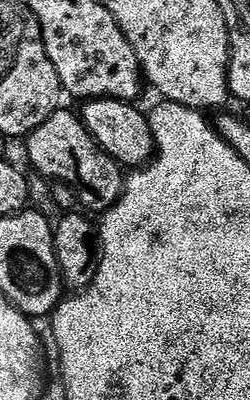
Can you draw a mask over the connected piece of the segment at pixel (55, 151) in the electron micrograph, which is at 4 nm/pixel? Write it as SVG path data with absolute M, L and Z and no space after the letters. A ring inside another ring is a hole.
M60 109L52 117L48 117L44 125L37 127L28 136L25 140L26 155L37 174L46 180L71 187L79 204L87 212L110 211L117 205L124 190L124 168L94 140L92 133L88 133L88 129L82 124L81 118L75 112L73 115L66 110Z

